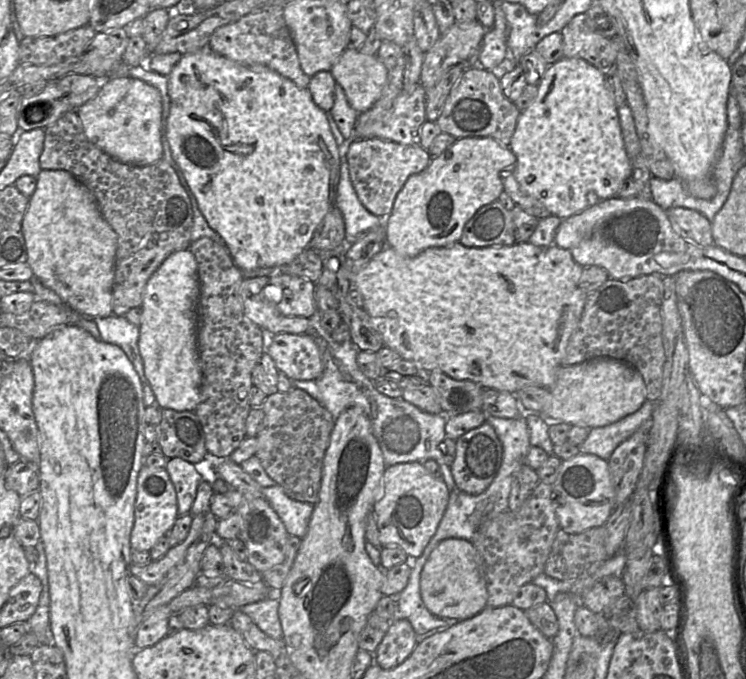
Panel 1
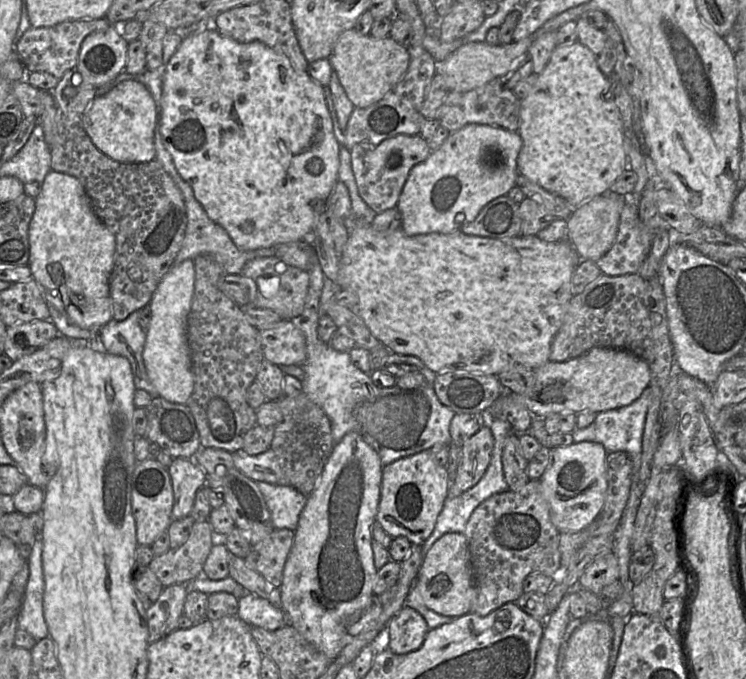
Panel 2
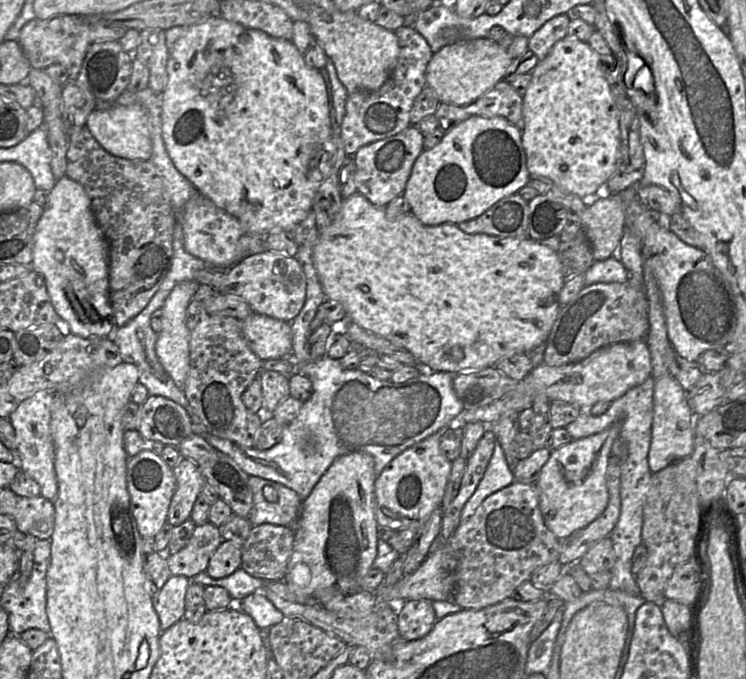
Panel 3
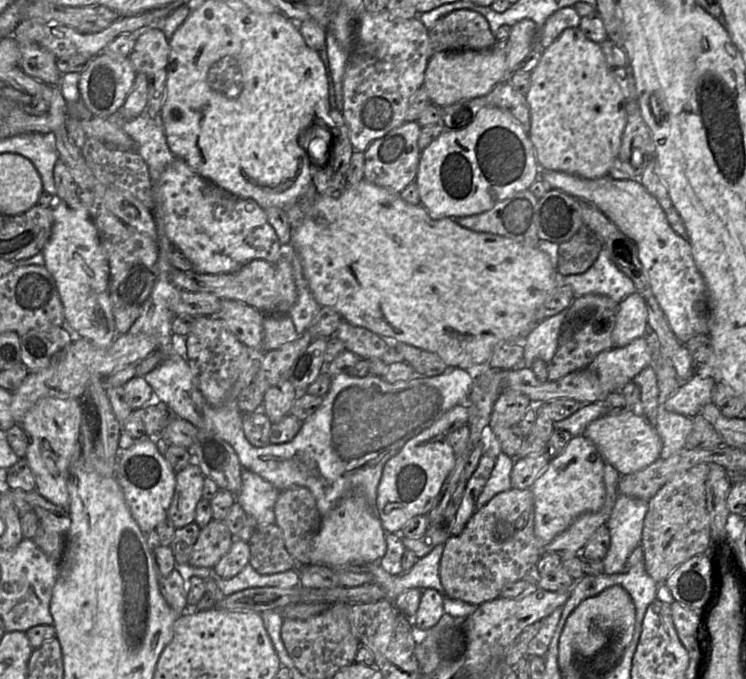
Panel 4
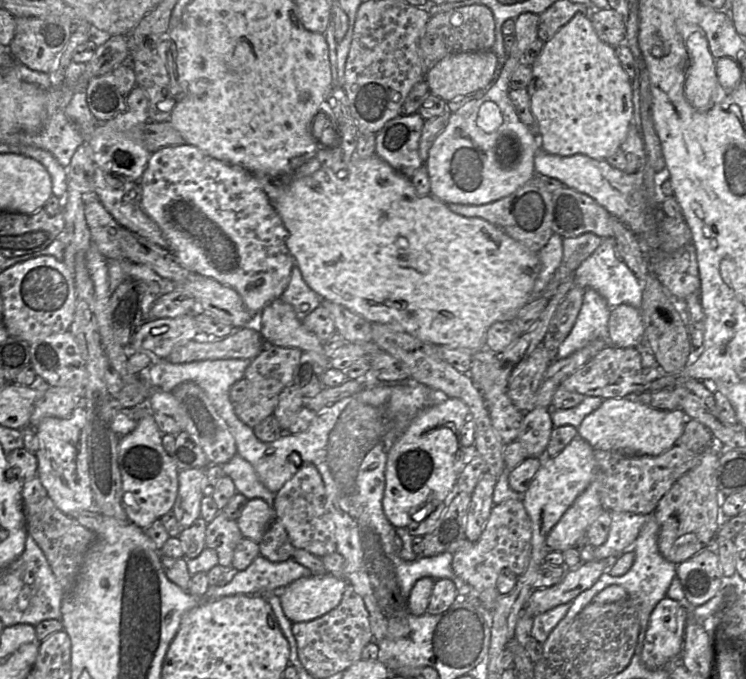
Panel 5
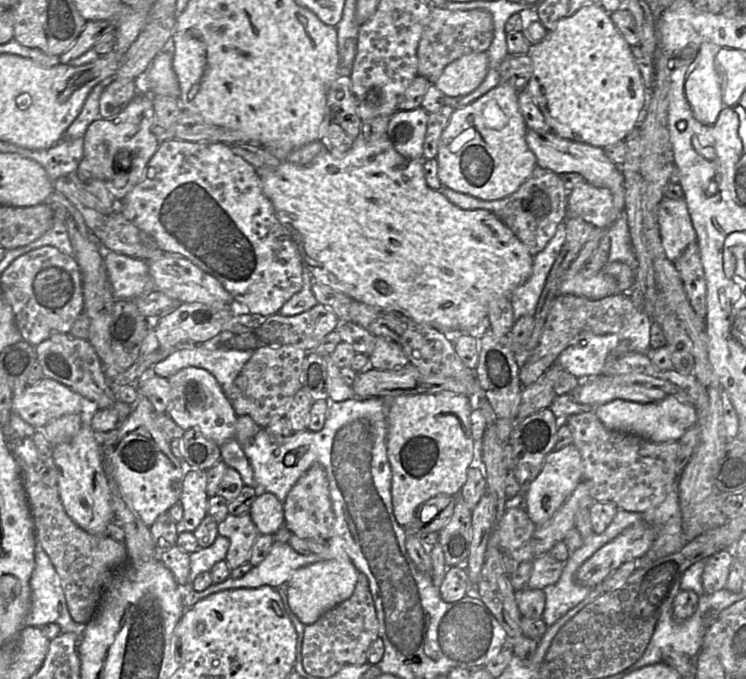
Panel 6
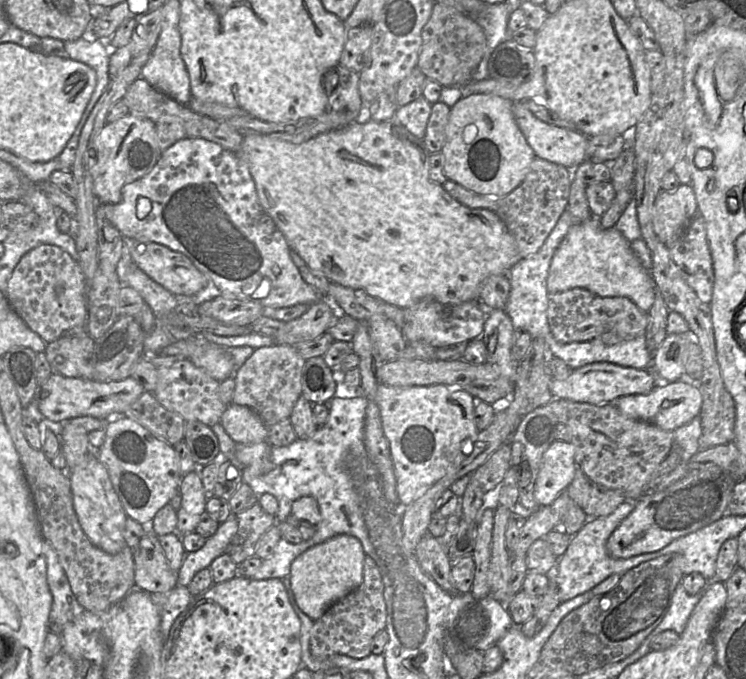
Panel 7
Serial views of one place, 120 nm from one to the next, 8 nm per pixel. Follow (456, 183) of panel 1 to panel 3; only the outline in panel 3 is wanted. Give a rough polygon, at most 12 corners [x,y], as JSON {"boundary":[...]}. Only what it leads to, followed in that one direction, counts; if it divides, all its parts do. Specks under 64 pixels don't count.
{"boundary":[[472,116],[422,151],[422,224],[477,218],[530,178],[521,130]]}

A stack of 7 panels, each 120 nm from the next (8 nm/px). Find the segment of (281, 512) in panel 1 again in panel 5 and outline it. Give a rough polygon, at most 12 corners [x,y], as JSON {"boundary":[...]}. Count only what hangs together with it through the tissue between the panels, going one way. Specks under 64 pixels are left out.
{"boundary":[[239,454],[222,465],[239,494],[274,509],[275,494]]}

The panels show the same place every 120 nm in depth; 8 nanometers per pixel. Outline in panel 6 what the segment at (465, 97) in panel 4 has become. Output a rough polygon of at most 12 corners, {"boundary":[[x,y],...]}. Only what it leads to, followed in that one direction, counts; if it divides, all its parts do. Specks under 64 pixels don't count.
{"boundary":[[486,52],[463,55],[445,67],[434,85],[463,97],[483,82]]}

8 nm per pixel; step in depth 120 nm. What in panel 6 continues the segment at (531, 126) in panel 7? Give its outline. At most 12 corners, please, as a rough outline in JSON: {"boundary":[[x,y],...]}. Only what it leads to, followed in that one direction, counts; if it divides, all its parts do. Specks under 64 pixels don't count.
{"boundary":[[527,129],[537,166],[616,192],[621,168],[602,148]]}

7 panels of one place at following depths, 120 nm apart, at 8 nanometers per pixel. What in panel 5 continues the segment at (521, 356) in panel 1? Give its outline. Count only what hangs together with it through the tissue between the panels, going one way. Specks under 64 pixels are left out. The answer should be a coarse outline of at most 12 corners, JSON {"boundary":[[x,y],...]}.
{"boundary":[[376,154],[273,205],[307,285],[484,349],[536,252]]}

